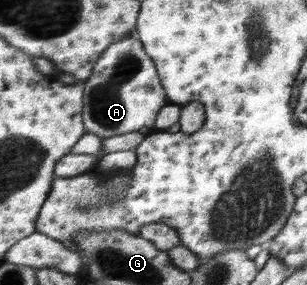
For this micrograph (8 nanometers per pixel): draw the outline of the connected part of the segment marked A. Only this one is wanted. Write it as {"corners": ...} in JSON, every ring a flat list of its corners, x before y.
{"corners":[[134,35,114,41,95,62,92,74,83,83,83,125,101,139,136,133,143,126,152,129,158,113,168,105,154,61,146,54,142,41]]}

